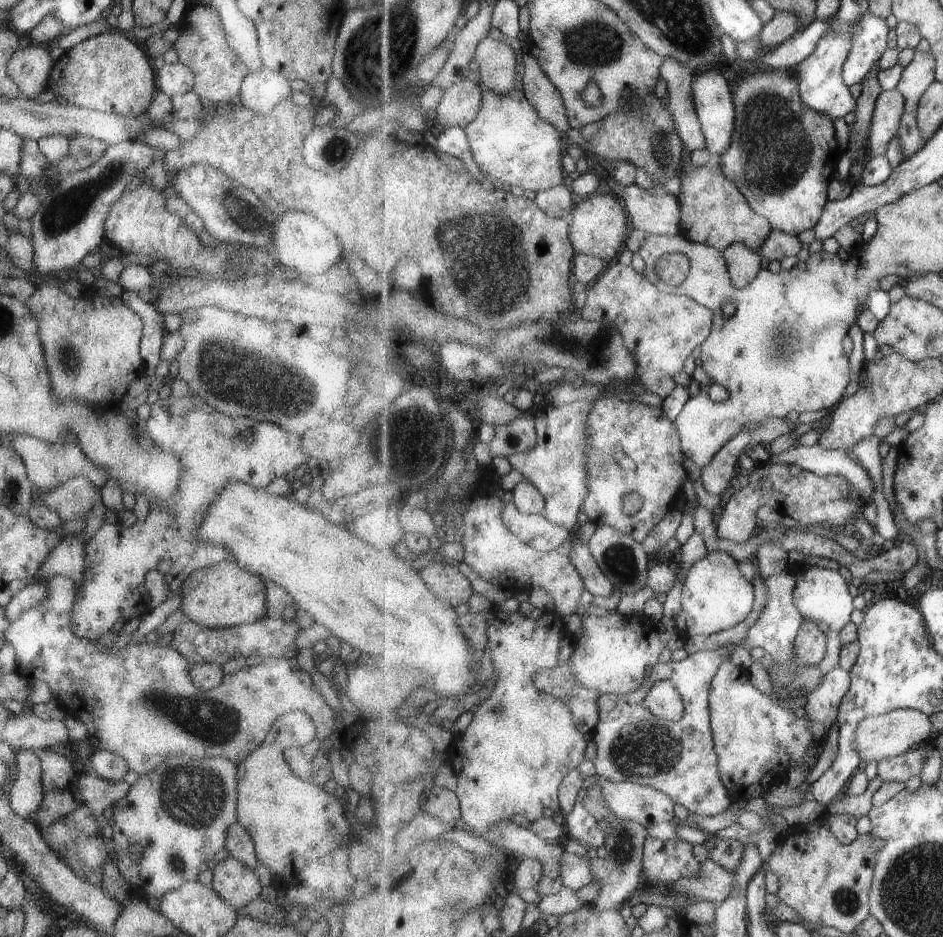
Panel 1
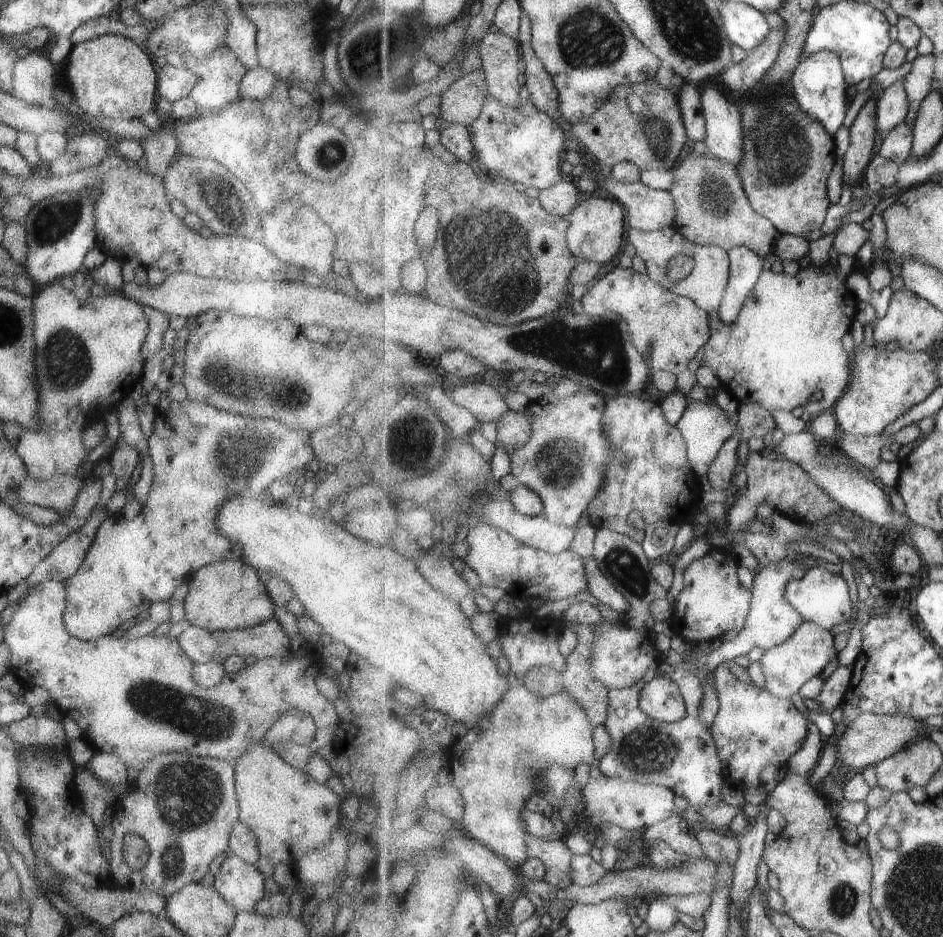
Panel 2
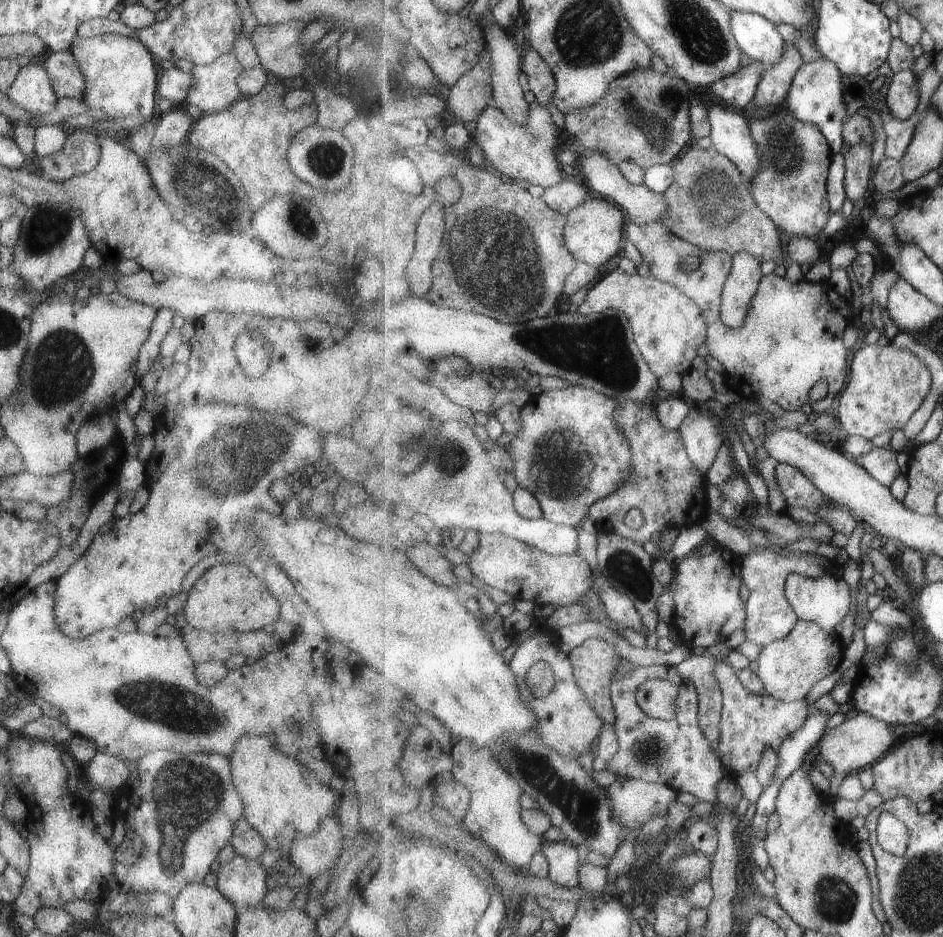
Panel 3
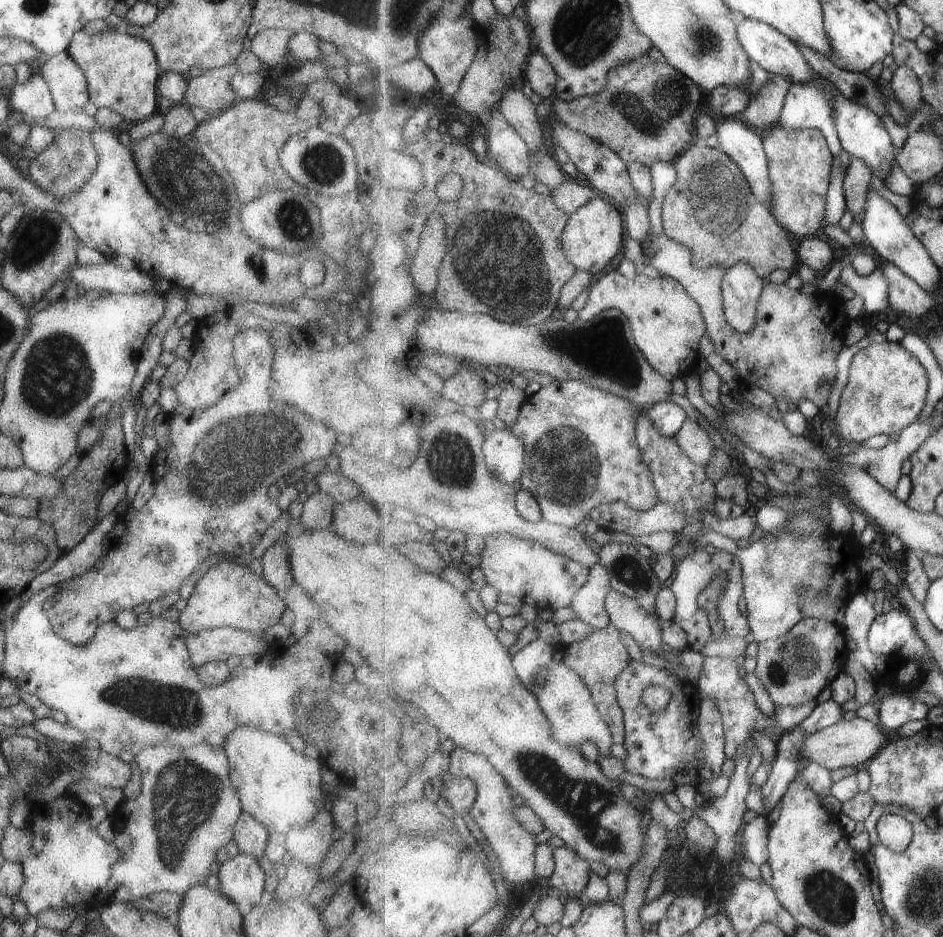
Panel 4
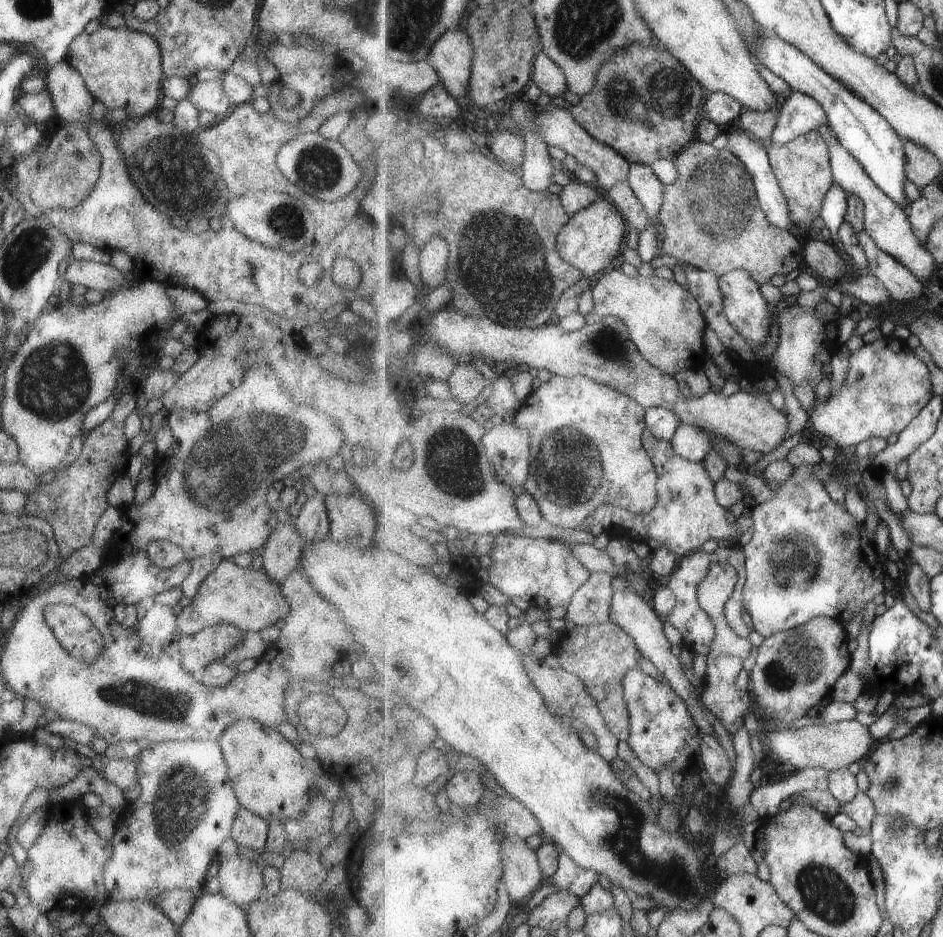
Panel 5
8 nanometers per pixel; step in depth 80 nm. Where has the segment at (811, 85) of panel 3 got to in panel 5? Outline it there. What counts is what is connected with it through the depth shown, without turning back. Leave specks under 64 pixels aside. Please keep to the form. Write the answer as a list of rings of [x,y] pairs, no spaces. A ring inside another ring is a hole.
[[[793,91],[780,108],[778,123],[769,142],[789,144],[798,136],[818,130],[827,124],[828,114],[814,96]]]

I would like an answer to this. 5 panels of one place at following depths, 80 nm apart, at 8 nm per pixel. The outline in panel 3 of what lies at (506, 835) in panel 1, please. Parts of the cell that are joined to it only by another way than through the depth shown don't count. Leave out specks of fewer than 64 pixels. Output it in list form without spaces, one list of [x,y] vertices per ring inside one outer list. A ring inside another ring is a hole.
[[[560,840],[545,841],[540,851],[547,857],[550,866],[549,879],[567,888],[580,885],[581,849]]]

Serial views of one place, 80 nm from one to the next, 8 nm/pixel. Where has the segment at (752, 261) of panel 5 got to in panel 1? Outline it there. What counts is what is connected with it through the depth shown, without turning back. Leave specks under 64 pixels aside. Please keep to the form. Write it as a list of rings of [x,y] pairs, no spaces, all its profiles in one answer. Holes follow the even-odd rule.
[[[715,157],[709,165],[697,167],[681,174],[682,194],[677,198],[682,204],[680,232],[689,240],[709,245],[723,251],[730,244],[743,243],[757,251],[772,234],[772,224],[749,204],[740,186],[730,181],[722,172],[720,158]]]

